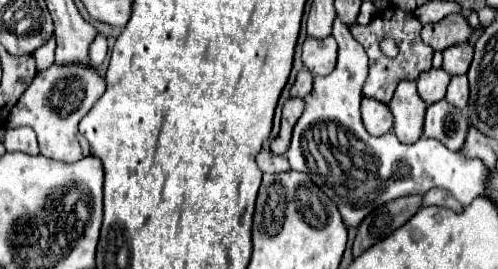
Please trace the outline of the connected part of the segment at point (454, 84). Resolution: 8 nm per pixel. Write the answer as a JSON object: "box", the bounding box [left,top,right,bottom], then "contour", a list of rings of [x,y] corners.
{"box":[445,75,469,109],"contour":[[[457,75],[451,77],[451,83],[447,87],[447,97],[445,97],[451,105],[463,109],[467,107],[467,99],[469,99],[469,81],[467,75]]]}

